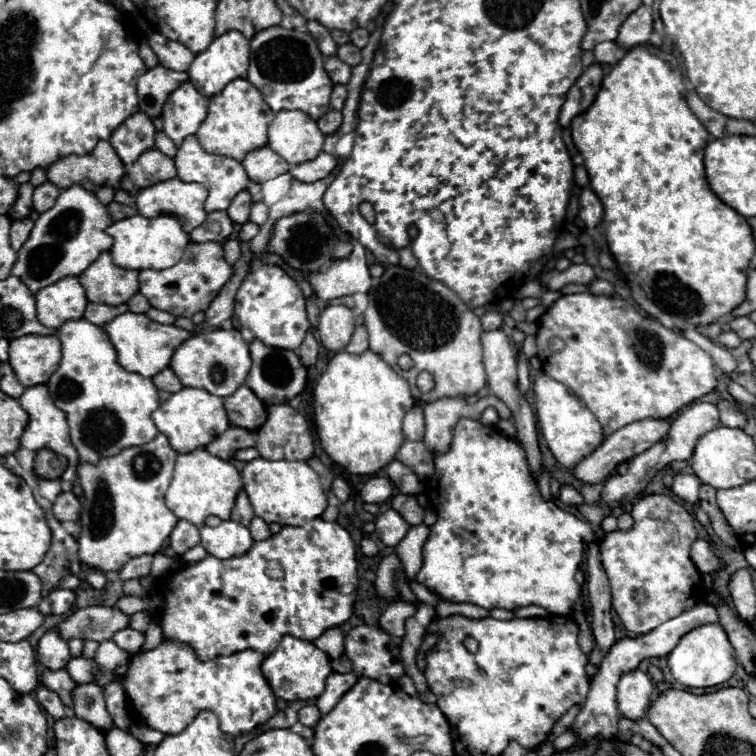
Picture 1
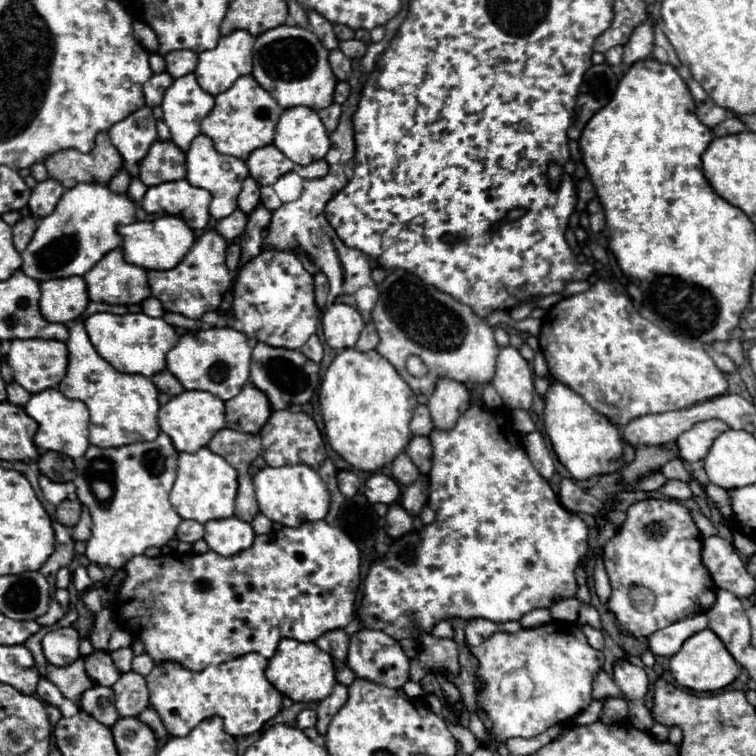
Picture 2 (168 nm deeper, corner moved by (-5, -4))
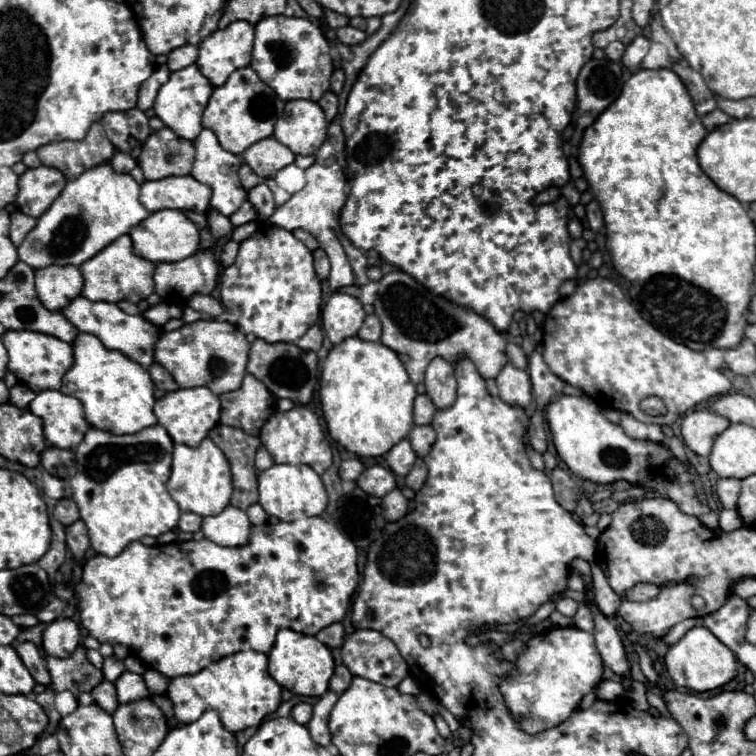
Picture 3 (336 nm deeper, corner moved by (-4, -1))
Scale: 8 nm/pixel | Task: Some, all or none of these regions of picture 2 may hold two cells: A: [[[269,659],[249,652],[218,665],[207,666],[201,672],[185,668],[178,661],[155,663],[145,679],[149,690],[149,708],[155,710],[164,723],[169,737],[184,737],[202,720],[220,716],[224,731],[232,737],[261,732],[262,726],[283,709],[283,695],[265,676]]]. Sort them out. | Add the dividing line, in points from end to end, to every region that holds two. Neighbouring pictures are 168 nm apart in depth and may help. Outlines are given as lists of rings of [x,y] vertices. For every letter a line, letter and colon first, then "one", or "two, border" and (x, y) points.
A: one

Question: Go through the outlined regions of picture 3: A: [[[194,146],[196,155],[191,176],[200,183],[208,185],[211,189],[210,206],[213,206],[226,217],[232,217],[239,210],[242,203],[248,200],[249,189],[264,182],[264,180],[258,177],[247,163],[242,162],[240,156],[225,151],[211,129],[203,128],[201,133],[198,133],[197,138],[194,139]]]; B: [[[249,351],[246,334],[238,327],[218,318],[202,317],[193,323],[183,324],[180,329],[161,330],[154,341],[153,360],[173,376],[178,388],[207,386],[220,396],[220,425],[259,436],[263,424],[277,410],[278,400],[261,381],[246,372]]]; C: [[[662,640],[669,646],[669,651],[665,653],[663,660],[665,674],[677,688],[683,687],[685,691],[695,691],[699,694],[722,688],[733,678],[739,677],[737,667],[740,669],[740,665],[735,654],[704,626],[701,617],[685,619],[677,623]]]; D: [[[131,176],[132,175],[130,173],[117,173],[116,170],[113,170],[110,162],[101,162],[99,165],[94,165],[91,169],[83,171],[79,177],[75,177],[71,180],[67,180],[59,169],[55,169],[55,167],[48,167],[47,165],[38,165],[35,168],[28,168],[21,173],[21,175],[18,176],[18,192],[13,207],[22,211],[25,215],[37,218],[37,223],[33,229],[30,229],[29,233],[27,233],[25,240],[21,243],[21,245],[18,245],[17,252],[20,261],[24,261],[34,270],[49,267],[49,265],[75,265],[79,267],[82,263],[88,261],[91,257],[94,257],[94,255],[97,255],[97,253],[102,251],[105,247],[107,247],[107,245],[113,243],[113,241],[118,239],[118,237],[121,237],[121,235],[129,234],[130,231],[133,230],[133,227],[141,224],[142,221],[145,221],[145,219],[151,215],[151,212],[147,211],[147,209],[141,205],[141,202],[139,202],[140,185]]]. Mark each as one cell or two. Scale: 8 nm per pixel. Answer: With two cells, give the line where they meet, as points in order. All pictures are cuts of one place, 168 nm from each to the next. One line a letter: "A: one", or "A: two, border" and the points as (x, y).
A: two, border (242, 162), (237, 169), (237, 174), (240, 184), (247, 192)
B: two, border (246, 372), (239, 386), (228, 392), (222, 392), (219, 395)
C: two, border (703, 626), (694, 626), (669, 646)
D: two, border (67, 180), (60, 193), (37, 218)

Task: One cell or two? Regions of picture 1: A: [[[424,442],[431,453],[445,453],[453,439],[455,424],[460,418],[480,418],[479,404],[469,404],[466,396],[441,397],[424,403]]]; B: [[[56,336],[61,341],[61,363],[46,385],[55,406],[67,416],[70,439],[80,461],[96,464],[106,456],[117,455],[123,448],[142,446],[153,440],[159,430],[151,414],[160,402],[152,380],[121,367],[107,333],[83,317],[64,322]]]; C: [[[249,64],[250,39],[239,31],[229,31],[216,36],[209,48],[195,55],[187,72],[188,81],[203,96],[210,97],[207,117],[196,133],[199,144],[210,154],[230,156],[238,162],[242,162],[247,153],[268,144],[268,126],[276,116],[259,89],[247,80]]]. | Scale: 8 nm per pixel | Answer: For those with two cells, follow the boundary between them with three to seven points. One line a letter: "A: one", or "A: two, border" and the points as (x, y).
A: one
B: one
C: two, border (246, 77), (233, 79), (221, 91), (209, 96)

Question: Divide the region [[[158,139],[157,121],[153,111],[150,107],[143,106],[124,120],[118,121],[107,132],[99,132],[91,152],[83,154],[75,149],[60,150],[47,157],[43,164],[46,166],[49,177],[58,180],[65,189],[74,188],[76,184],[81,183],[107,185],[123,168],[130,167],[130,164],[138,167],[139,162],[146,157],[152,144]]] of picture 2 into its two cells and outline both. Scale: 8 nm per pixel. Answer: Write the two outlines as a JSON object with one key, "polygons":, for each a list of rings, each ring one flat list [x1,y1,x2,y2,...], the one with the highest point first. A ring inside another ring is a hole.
{"polygons":[[[143,106,107,131,111,144,117,148,126,167,138,167,154,142,159,139,157,121,152,109]],[[99,132,96,135,95,146,91,152,83,154,75,149,60,150,60,152,47,157,43,164,46,166,49,177,58,180,58,183,62,184,65,189,74,188,76,184,81,183,107,185,116,174,119,174,120,170,126,168,124,159,119,155,117,148,111,144,107,132]]]}

